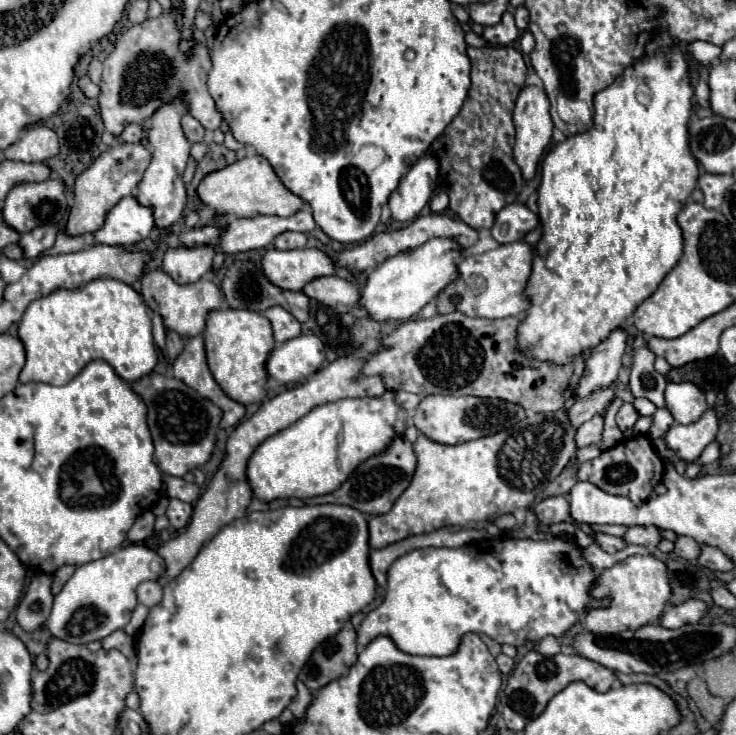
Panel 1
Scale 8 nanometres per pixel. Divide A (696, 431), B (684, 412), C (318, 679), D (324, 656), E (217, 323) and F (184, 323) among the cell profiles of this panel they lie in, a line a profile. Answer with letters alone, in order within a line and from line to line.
A
B
C D
E
F

